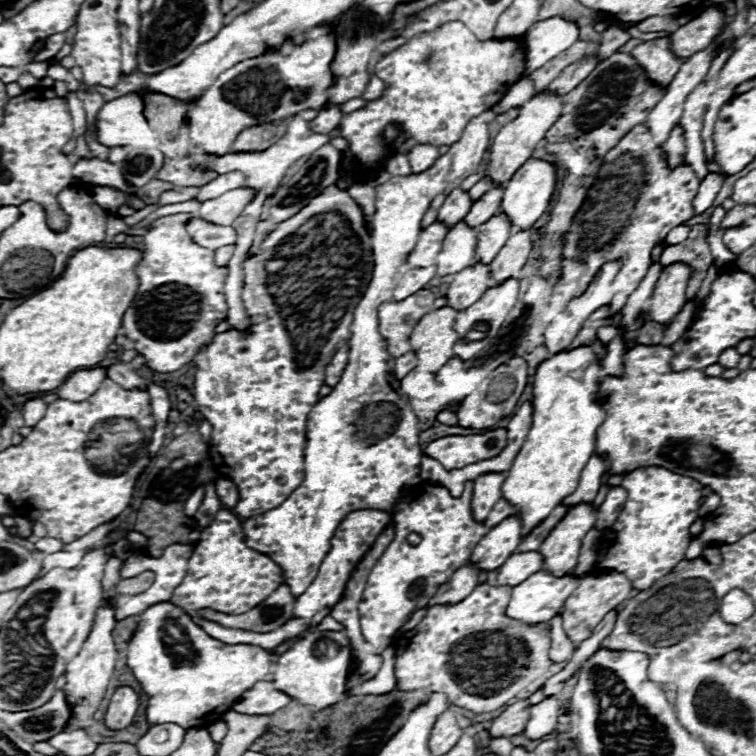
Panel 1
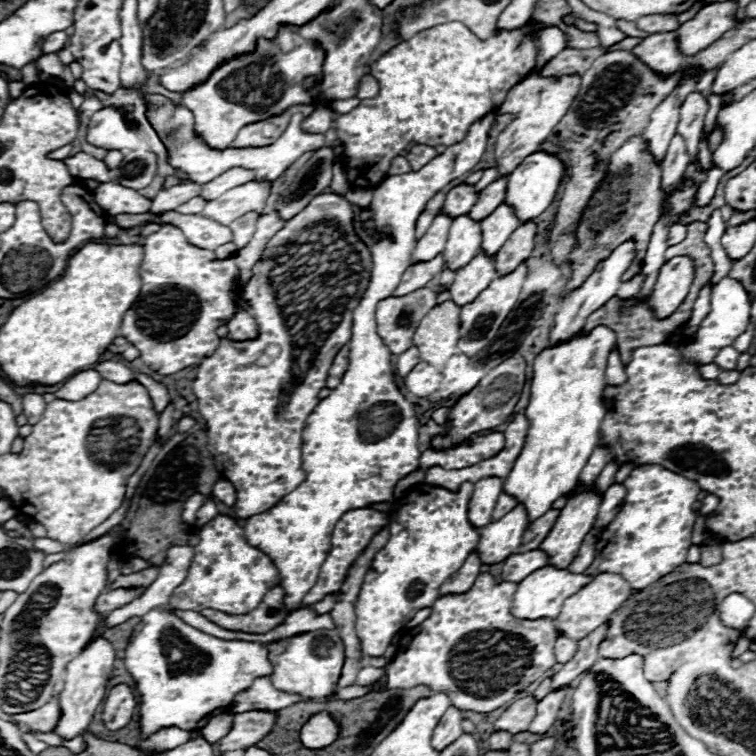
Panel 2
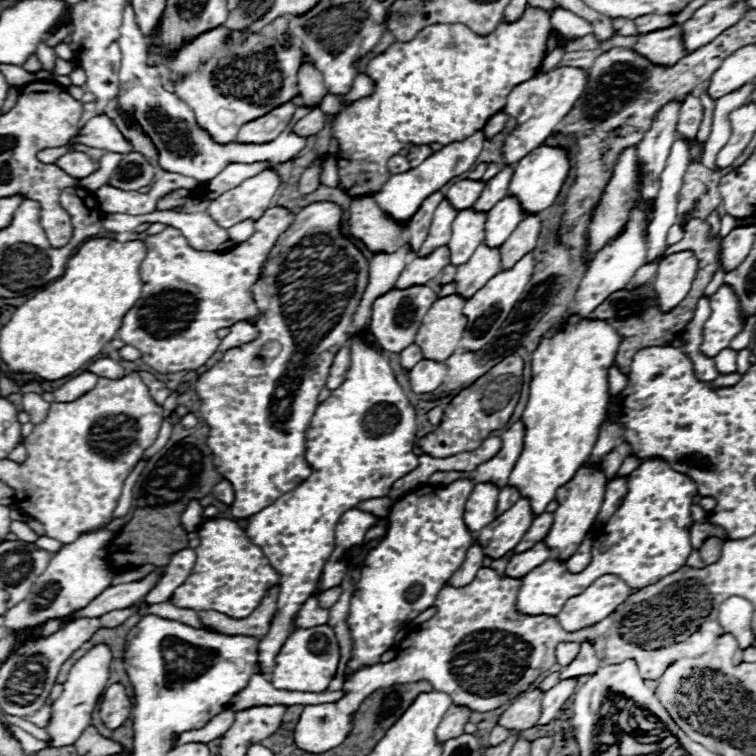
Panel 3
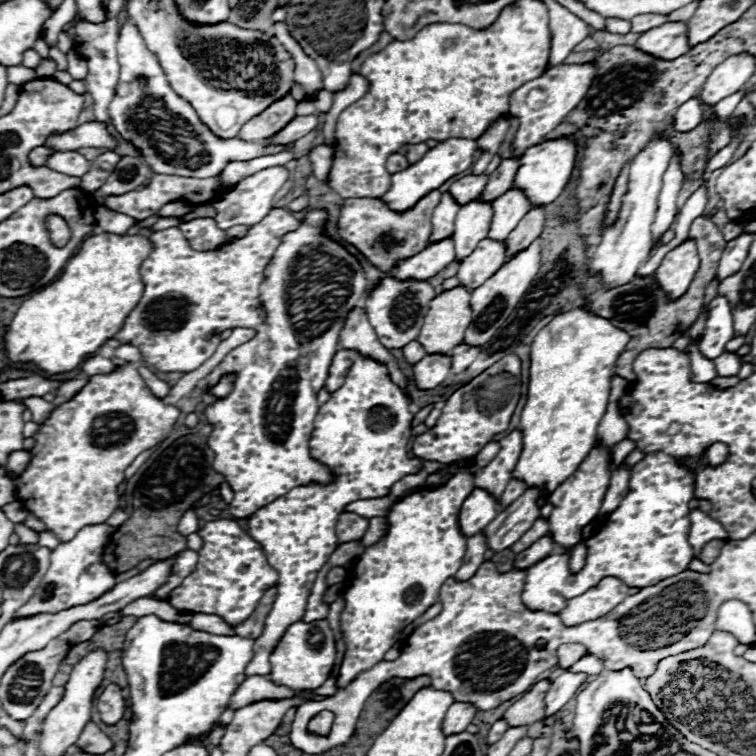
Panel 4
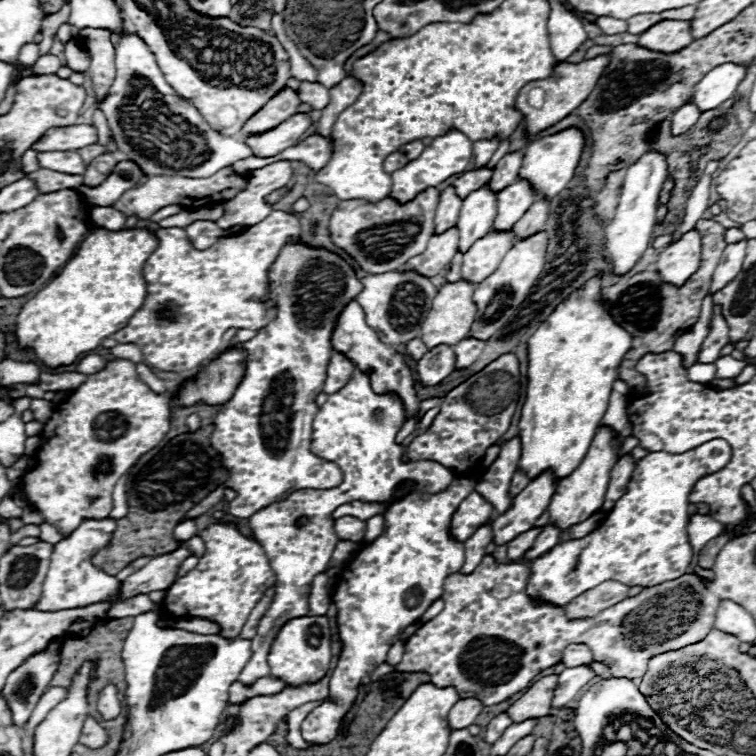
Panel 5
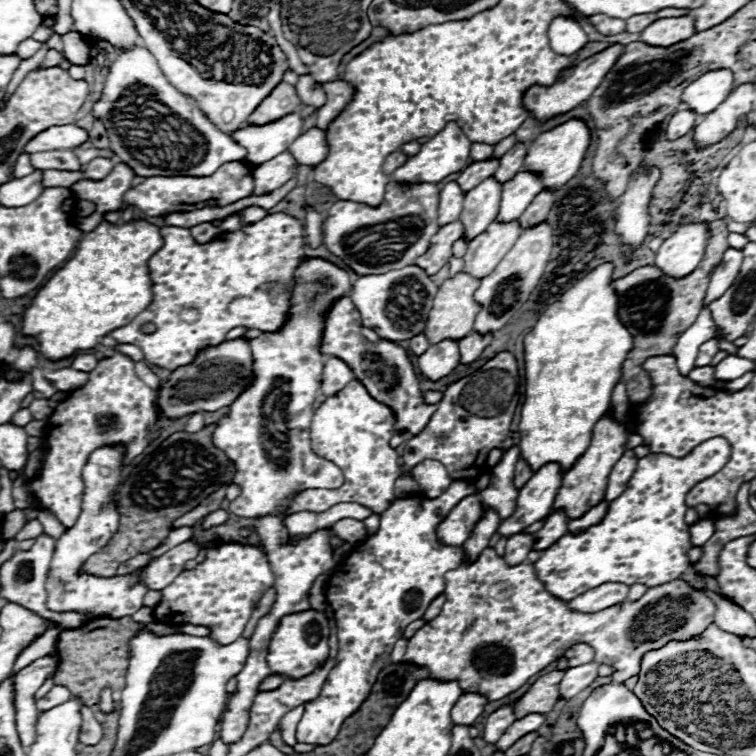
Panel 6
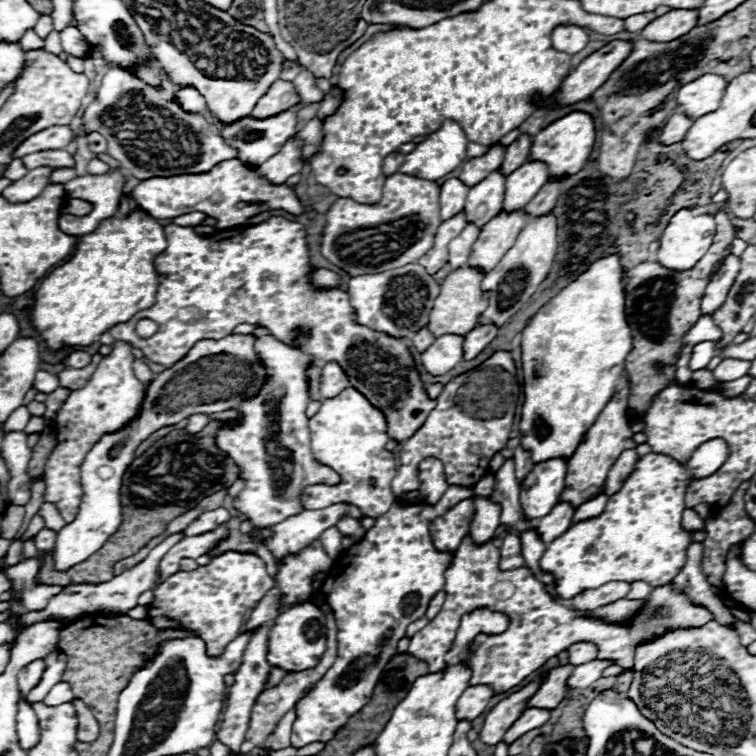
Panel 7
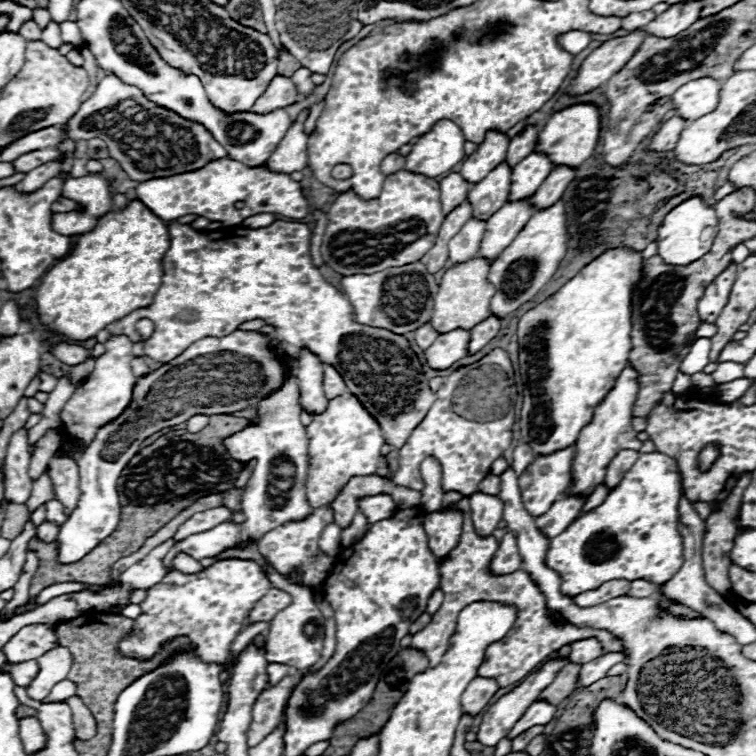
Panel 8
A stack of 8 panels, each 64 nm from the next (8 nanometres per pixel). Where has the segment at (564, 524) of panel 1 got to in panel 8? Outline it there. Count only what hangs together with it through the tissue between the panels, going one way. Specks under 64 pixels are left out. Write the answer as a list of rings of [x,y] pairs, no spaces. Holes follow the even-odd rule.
[[[626,366],[626,370],[622,370],[622,374],[618,376],[616,386],[602,400],[602,406],[596,408],[594,420],[586,426],[586,430],[580,432],[576,442],[578,454],[574,456],[574,478],[572,478],[572,484],[566,488],[566,496],[574,496],[574,494],[590,496],[594,488],[604,482],[606,468],[612,462],[614,454],[618,454],[618,450],[624,450],[624,448],[638,450],[642,446],[642,442],[636,438],[638,432],[632,428],[632,404],[638,392],[636,376],[638,372],[632,366]]]

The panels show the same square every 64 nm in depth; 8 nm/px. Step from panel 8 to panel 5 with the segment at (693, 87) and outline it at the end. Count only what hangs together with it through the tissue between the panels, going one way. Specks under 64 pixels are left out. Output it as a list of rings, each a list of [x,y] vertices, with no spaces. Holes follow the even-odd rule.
[[[726,62],[714,70],[710,70],[702,82],[698,82],[694,94],[690,96],[690,102],[696,102],[696,106],[706,112],[712,108],[718,108],[724,100],[732,98],[738,84],[744,80],[746,68]]]

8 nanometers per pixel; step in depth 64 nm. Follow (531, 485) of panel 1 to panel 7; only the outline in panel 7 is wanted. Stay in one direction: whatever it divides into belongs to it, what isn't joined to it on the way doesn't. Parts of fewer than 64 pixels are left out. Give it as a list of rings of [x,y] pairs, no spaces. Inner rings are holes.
[[[608,256],[602,258],[598,262],[594,262],[582,276],[578,276],[570,286],[566,286],[558,296],[554,296],[546,306],[542,306],[542,310],[528,322],[528,326],[522,330],[522,370],[524,370],[524,406],[522,406],[522,418],[520,418],[520,434],[522,434],[522,442],[520,446],[524,450],[530,452],[530,458],[534,464],[542,462],[542,460],[550,460],[550,458],[566,458],[570,460],[572,454],[576,452],[576,448],[580,446],[582,438],[586,436],[586,430],[590,430],[590,426],[596,422],[598,414],[602,412],[602,408],[606,406],[606,402],[614,396],[616,388],[620,386],[618,380],[624,374],[624,360],[628,356],[628,352],[632,350],[632,334],[630,334],[630,326],[626,322],[624,316],[624,288],[622,288],[622,268],[618,262],[618,256]]]

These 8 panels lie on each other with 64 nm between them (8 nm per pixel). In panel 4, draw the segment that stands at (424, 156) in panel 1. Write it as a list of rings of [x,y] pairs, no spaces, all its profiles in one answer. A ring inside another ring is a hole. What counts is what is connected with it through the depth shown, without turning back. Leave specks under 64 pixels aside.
[[[422,142],[422,144],[414,144],[414,146],[410,146],[410,148],[408,148],[406,158],[408,158],[408,162],[412,164],[412,162],[418,162],[426,152],[428,152],[428,146],[426,146],[424,142]]]

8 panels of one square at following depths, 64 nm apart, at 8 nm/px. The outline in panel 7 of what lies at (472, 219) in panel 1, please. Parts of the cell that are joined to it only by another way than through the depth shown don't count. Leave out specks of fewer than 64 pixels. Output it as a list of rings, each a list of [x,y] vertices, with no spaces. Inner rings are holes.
[[[520,136],[516,142],[512,142],[512,144],[506,148],[504,162],[502,162],[502,166],[500,166],[502,174],[510,176],[518,166],[522,166],[522,162],[528,160],[530,146],[532,146],[532,140],[530,140],[528,136]]]

